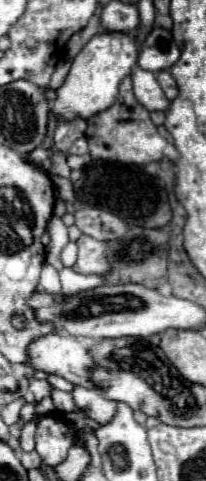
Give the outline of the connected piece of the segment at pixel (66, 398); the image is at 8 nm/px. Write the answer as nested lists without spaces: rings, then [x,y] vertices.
[[[53,390],[53,394],[51,394],[51,398],[53,398],[53,402],[55,402],[55,408],[57,410],[61,410],[61,412],[81,412],[83,414],[83,410],[81,408],[77,408],[77,404],[75,404],[75,400],[73,400],[73,396],[69,394],[69,392],[61,392],[61,390]]]

